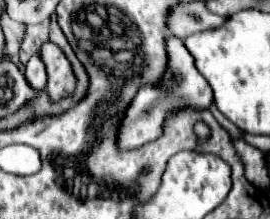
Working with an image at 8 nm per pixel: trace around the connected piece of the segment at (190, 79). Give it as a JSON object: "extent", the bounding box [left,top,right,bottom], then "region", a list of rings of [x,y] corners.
{"extent":[117,35,213,151],"region":[[[169,35],[165,41],[165,49],[167,49],[167,69],[163,79],[157,85],[141,85],[137,95],[125,109],[125,115],[119,123],[119,135],[117,135],[117,145],[121,151],[137,149],[149,141],[159,139],[163,135],[163,123],[171,115],[183,109],[205,111],[213,103],[213,91],[209,83],[203,79],[203,75],[197,73],[193,55],[187,51],[185,43],[179,37]]]}

